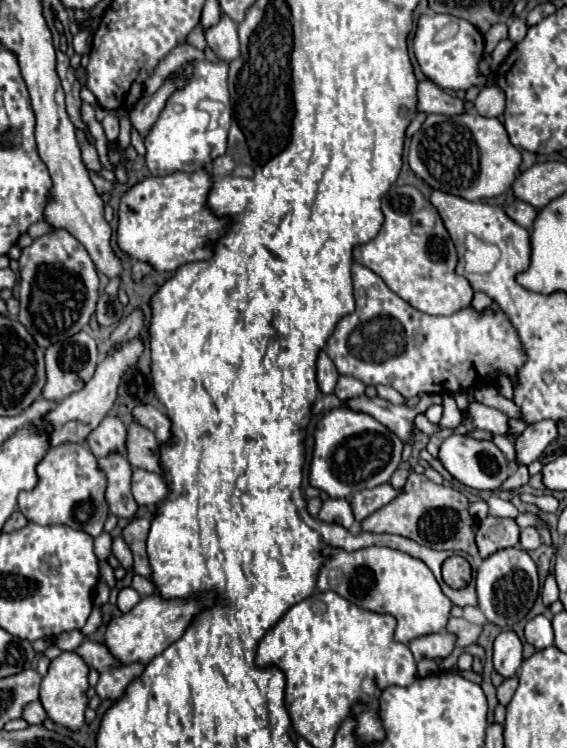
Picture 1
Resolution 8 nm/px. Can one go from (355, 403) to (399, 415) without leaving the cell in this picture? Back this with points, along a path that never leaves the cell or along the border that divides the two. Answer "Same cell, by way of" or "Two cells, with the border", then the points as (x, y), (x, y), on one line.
Same cell, by way of (396, 417)

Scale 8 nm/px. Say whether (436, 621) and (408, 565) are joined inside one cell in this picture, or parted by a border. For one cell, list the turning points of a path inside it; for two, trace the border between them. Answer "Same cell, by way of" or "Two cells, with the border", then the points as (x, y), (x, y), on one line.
Same cell, by way of (425, 594)

